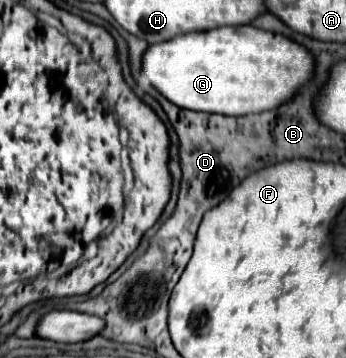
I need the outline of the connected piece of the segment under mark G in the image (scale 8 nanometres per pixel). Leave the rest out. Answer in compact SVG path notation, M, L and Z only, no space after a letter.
M253 25L241 27L217 27L203 33L185 33L171 41L151 45L143 55L143 75L161 91L171 103L191 109L191 111L211 111L221 115L251 115L279 107L281 103L291 101L299 89L313 77L315 57L313 53L271 31L257 29Z

